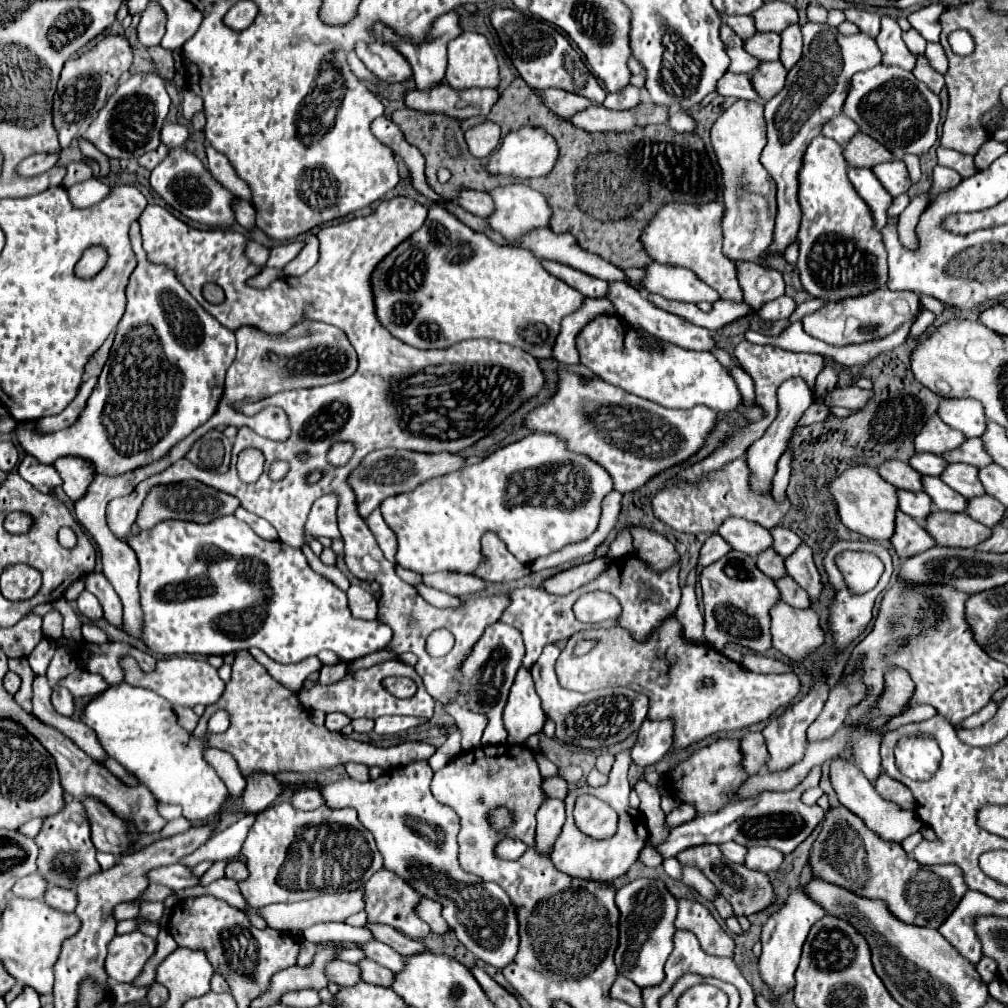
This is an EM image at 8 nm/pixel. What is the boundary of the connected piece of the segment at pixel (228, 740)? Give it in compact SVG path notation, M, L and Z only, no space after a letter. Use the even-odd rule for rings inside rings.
M239 650L235 654L231 680L225 684L225 690L215 706L211 704L205 708L193 732L195 736L207 734L207 720L219 708L231 714L229 734L211 734L209 742L213 748L229 752L237 760L237 766L245 778L257 772L273 776L277 772L323 772L347 762L391 770L393 766L405 766L407 762L415 762L419 758L431 758L437 750L425 742L403 742L391 748L379 748L371 742L345 738L339 732L329 732L327 728L313 724L309 710L299 702L299 692L285 688L281 682L275 682L275 678L271 678L247 650Z

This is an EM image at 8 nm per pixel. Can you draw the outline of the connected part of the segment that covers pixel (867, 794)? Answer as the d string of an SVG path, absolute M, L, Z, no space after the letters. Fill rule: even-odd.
M839 758L831 764L831 782L833 782L833 788L839 796L839 802L851 810L855 816L859 816L869 830L873 830L879 838L887 840L887 842L903 842L907 836L911 836L911 824L915 824L915 832L923 828L923 822L917 820L913 822L909 816L917 816L915 810L905 810L901 806L897 806L895 802L889 802L889 800L883 800L875 786L865 778L865 774L857 768L857 766L847 766L847 762L841 762ZM899 812L911 812L911 814L899 814Z

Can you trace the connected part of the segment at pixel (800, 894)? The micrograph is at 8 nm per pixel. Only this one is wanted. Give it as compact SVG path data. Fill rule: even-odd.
M801 884L795 890L789 890L785 906L769 916L769 920L767 920L767 924L763 926L763 932L761 932L763 948L761 948L761 958L759 958L759 970L761 970L763 982L769 984L773 996L781 996L783 992L787 992L795 986L795 970L797 970L797 964L799 964L801 946L803 946L811 926L819 918L823 918L823 914L825 914L823 906L813 902L811 896L803 890L803 884Z

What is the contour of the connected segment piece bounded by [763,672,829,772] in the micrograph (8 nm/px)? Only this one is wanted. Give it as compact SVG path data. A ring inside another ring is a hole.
M815 672L815 676L817 676L817 680L815 680L815 686L809 690L809 694L801 702L797 702L795 706L787 708L785 714L781 714L777 720L771 720L767 724L767 728L763 730L763 736L767 736L767 748L769 748L769 754L771 754L771 758L767 762L769 772L787 770L805 756L805 732L807 732L809 724L813 722L813 718L817 718L821 714L825 700L829 696L825 678L819 672Z

